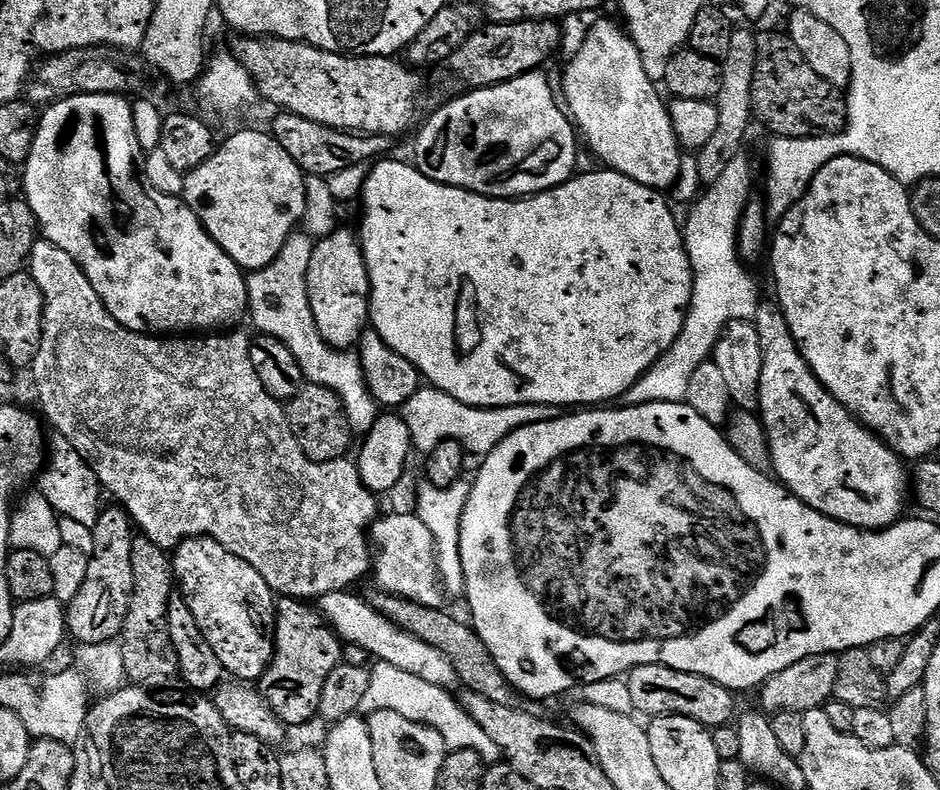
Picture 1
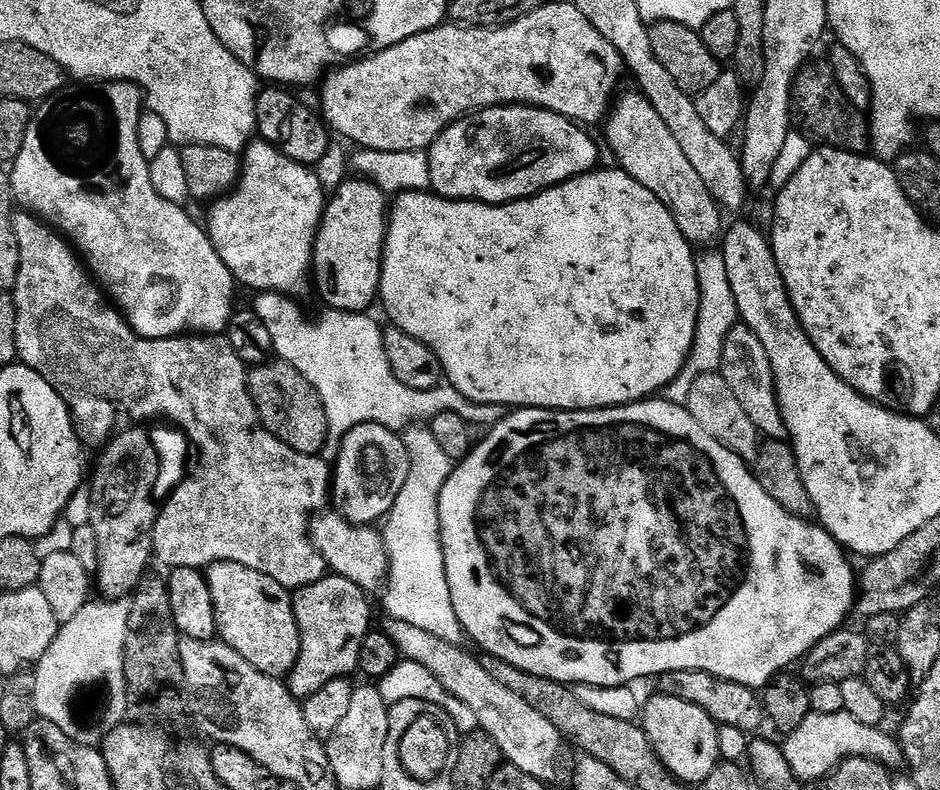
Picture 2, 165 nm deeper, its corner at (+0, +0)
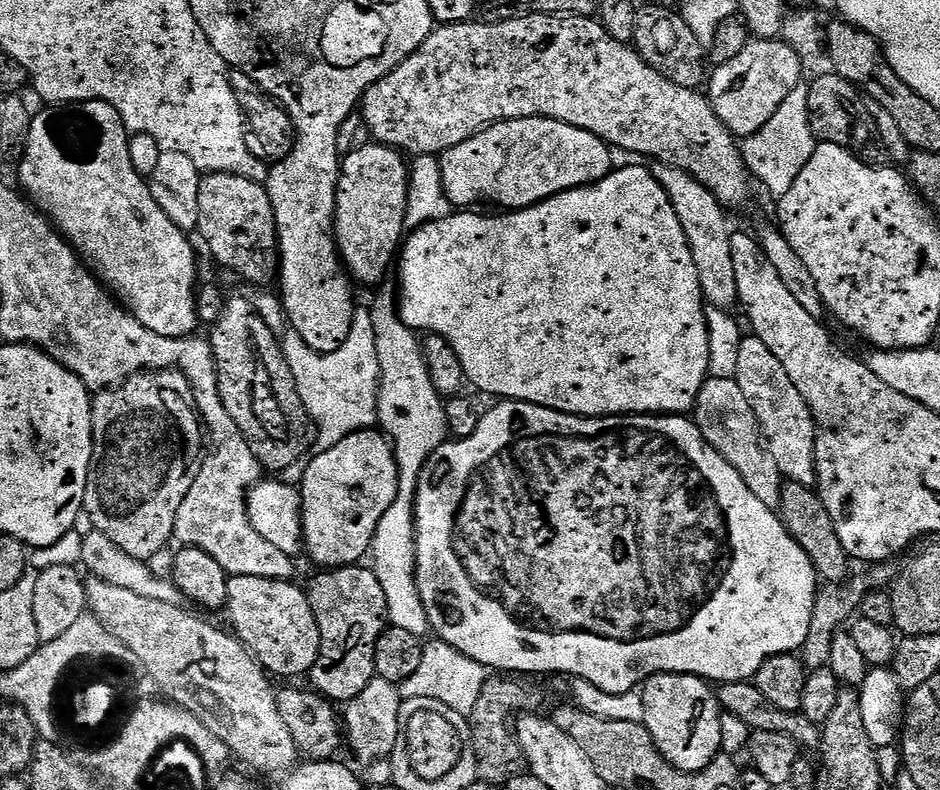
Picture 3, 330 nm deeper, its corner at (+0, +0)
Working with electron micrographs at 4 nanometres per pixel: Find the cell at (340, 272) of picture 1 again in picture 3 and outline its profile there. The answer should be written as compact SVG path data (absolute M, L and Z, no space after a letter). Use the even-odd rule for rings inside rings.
M367 143L354 149L349 156L347 153L340 165L340 187L336 189L336 246L349 277L353 281L361 280L364 284L376 286L387 277L384 275L391 264L393 267L406 236L404 219L408 209L410 164L397 149L386 144Z

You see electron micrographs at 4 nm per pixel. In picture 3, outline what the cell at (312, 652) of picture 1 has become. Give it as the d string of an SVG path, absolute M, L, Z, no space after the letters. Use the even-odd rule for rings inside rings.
M368 566L329 568L317 573L306 584L308 601L320 631L320 653L310 673L311 687L333 702L347 702L362 694L376 676L374 646L386 627L386 593L375 571Z

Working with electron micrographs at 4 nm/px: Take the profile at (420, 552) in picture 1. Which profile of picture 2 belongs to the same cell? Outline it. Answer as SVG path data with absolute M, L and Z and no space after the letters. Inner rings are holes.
M335 510L325 511L323 514L317 514L310 521L310 535L318 554L327 562L329 569L335 575L342 578L350 578L358 586L362 586L365 592L372 594L374 590L383 589L388 579L388 551L384 545L384 537L375 527L361 526L352 524L345 516L340 515Z

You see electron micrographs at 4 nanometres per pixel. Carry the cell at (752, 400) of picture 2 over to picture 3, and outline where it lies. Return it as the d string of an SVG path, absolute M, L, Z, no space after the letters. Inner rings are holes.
M748 334L741 339L738 346L738 370L734 379L742 394L746 394L750 410L754 410L764 441L768 443L768 449L778 462L780 475L785 481L816 488L816 419L802 394L798 394L794 382L790 382L786 366L782 366L782 362L778 362L778 358L770 354L770 346L766 346L766 342L762 342L754 334Z

